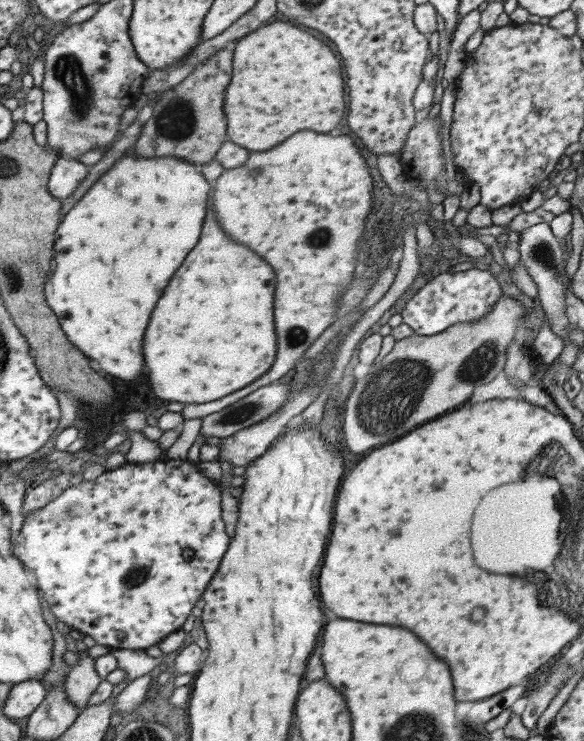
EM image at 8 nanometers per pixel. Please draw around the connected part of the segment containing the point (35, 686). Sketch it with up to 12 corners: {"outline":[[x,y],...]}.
{"outline":[[25,680],[10,689],[2,712],[30,716],[44,701],[43,682]]}

